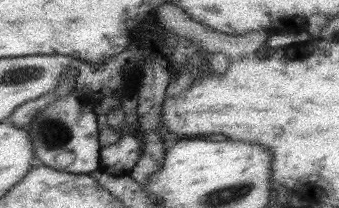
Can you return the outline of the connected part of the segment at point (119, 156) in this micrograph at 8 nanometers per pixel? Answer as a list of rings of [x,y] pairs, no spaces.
[[[129,133],[121,134],[120,138],[114,144],[100,148],[100,170],[111,175],[127,175],[136,164],[140,156],[140,141]]]

